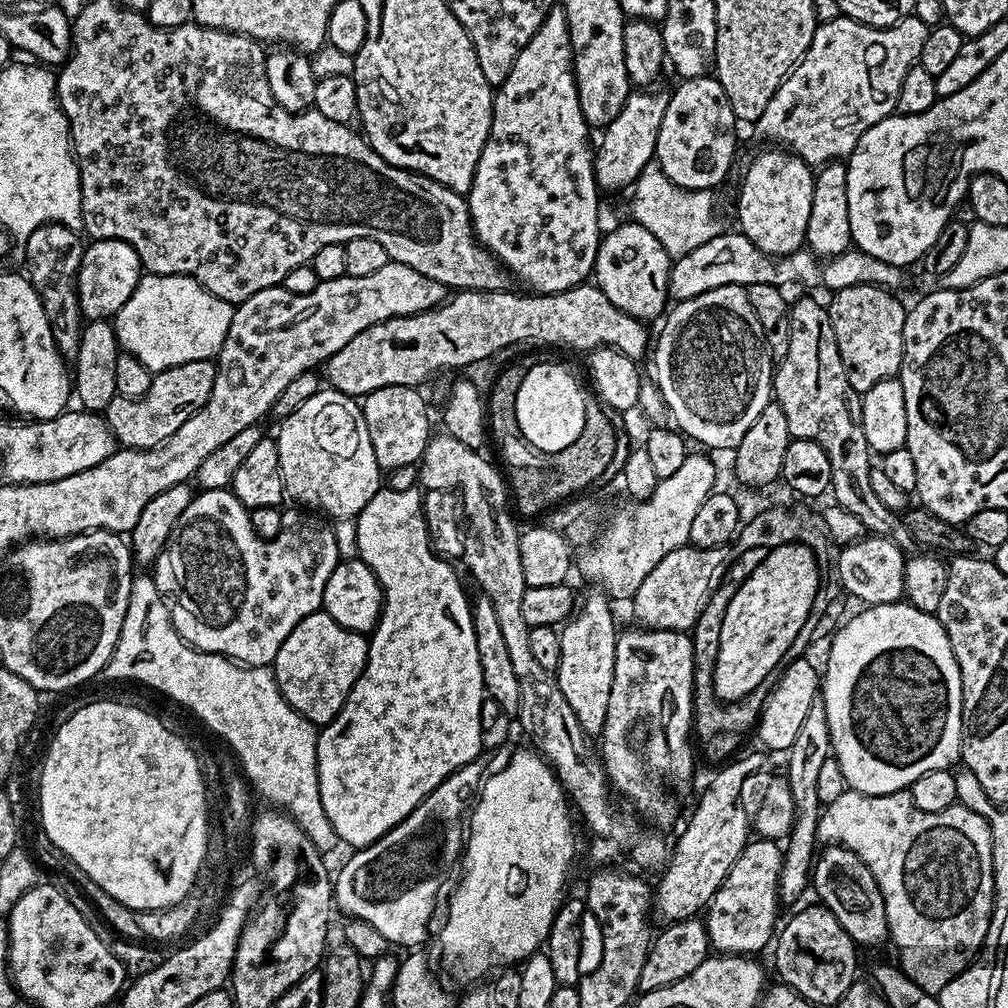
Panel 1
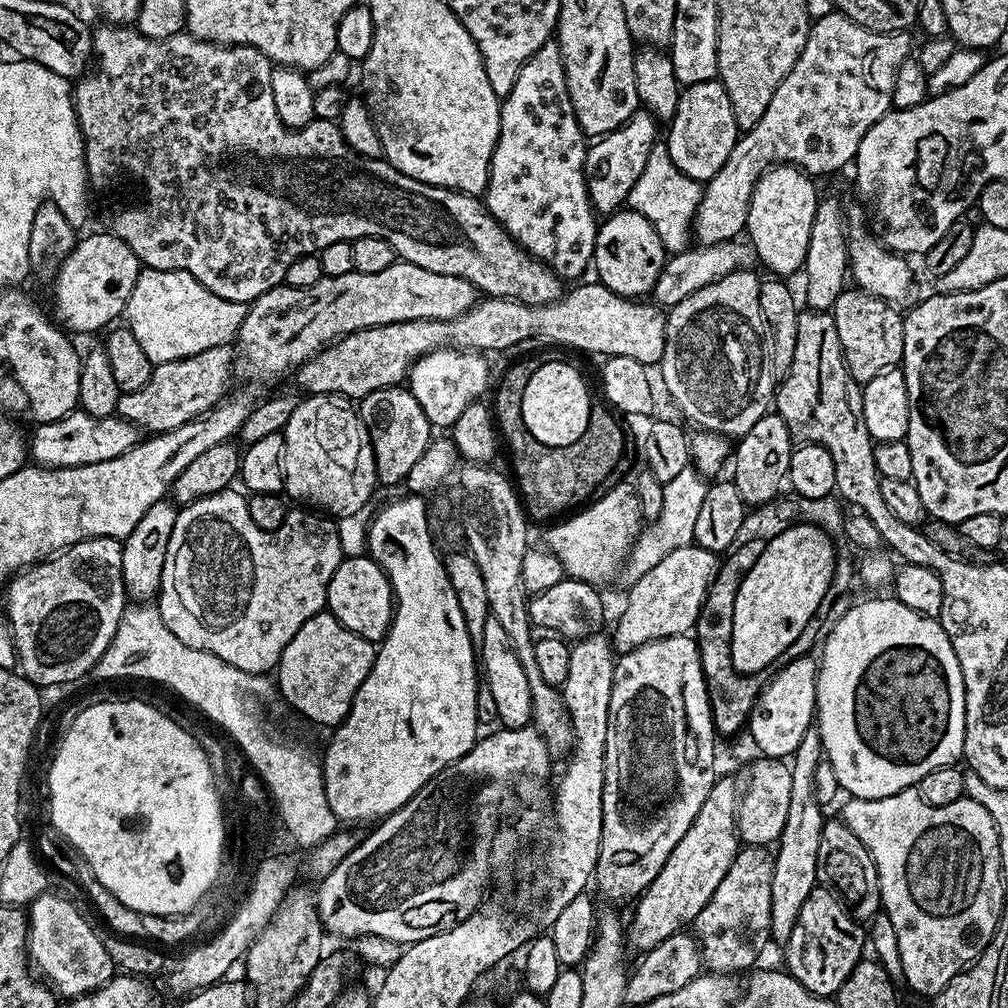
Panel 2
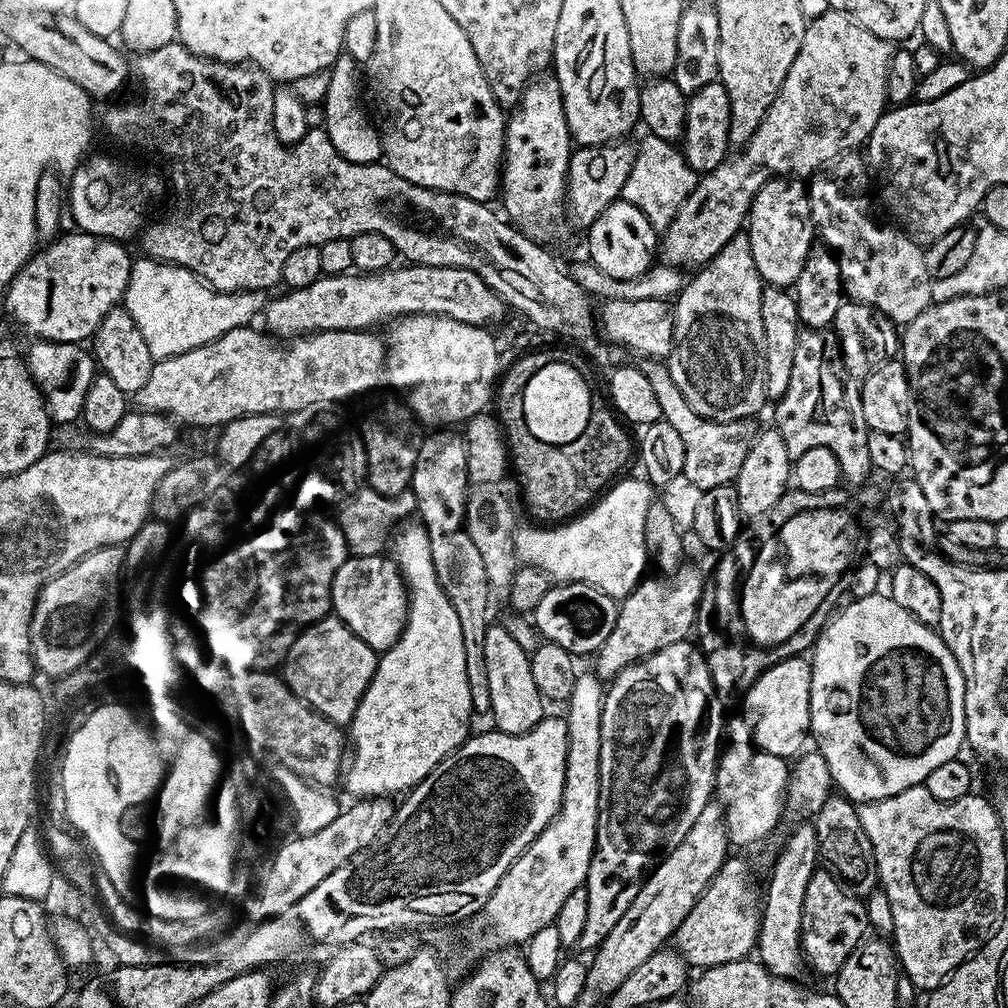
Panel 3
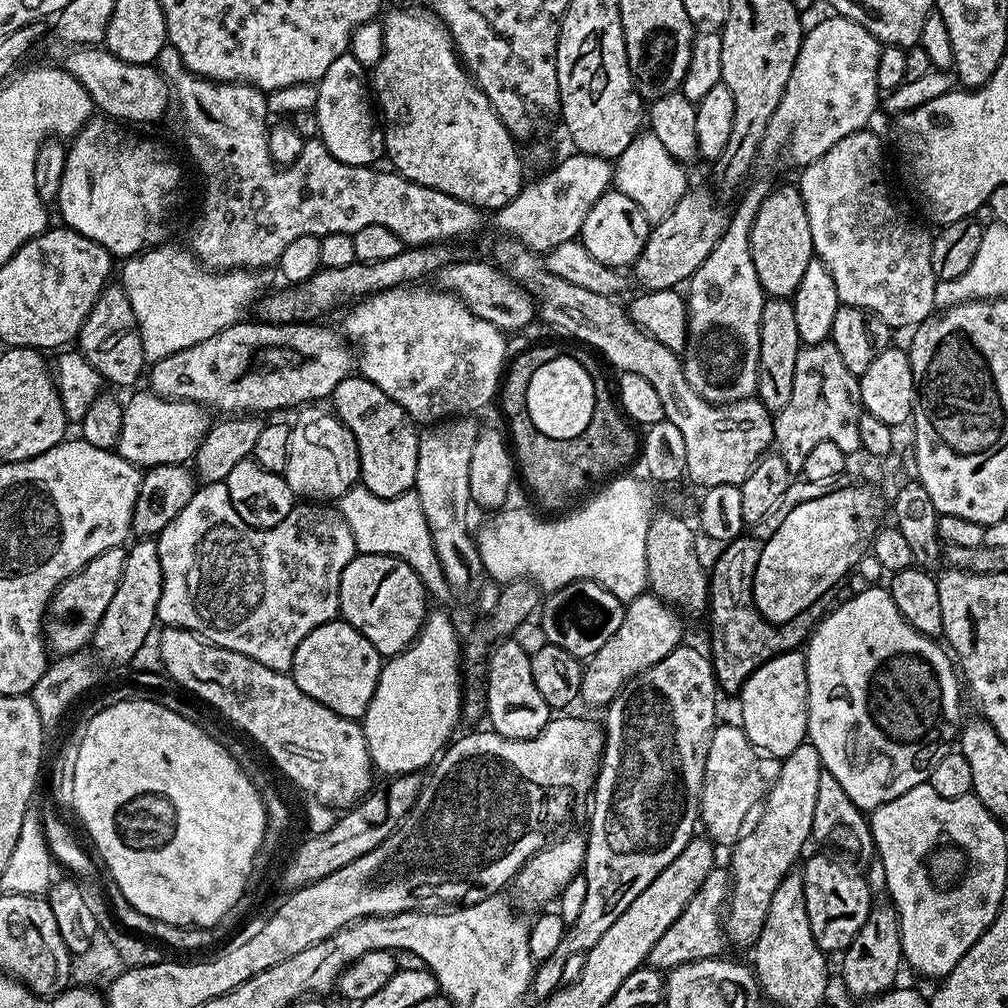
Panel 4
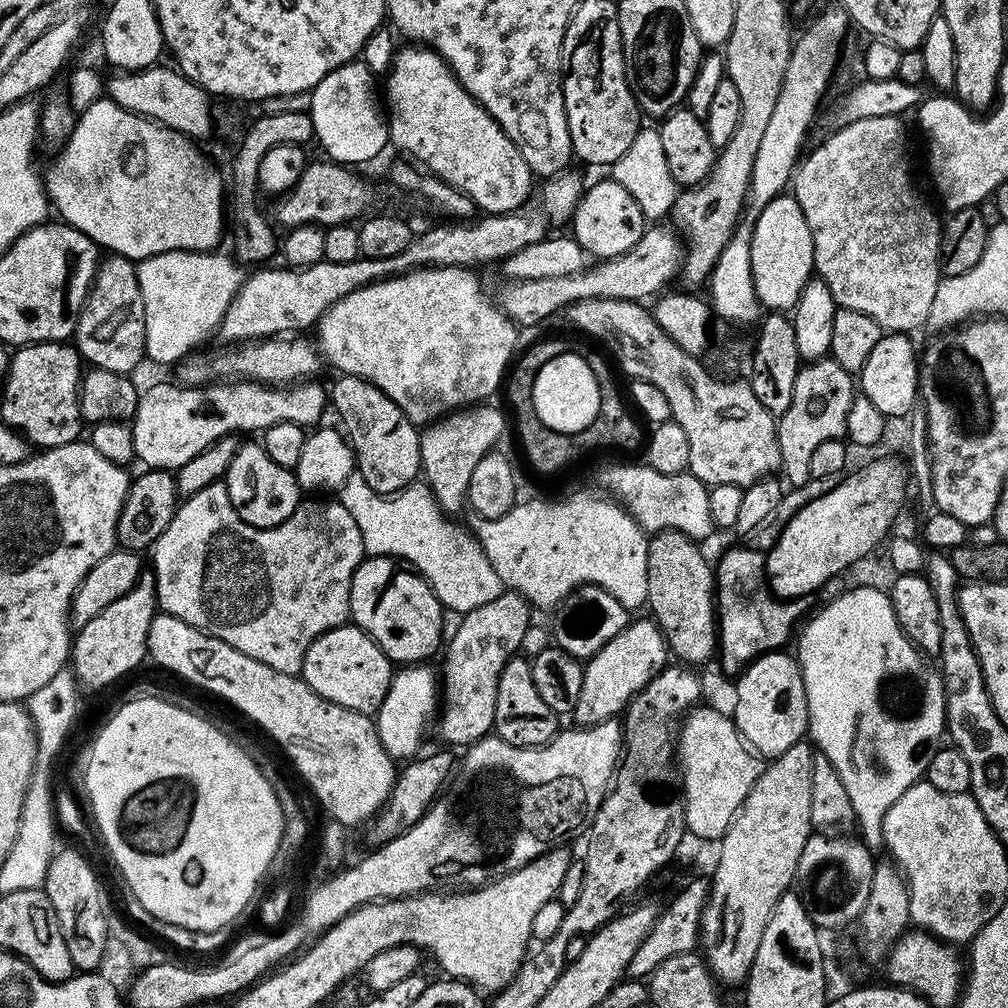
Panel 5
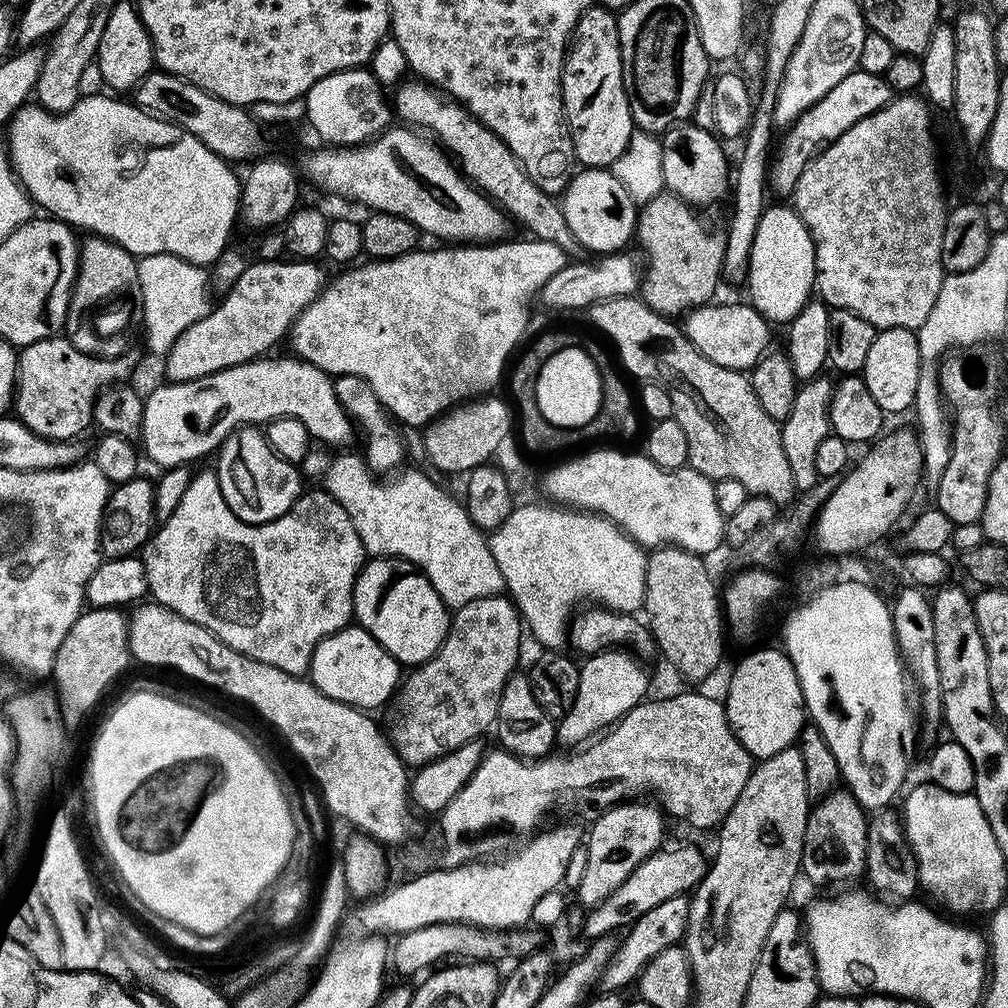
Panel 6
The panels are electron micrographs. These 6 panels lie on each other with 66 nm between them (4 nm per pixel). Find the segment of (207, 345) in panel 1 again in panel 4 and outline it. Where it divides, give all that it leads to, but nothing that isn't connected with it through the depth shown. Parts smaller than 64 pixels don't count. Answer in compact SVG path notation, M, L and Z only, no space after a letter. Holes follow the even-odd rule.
M156 246L151 250L127 257L123 261L124 280L122 279L122 287L130 298L130 304L134 306L134 314L140 323L140 337L142 338L144 355L152 362L166 358L178 350L186 350L190 346L218 334L222 329L229 328L231 324L237 323L243 317L240 315L255 302L256 295L258 295L258 300L261 293L271 289L275 285L272 283L278 280L277 273L272 270L259 272L246 268L231 270L206 268L191 251L179 252L176 248L168 247Z

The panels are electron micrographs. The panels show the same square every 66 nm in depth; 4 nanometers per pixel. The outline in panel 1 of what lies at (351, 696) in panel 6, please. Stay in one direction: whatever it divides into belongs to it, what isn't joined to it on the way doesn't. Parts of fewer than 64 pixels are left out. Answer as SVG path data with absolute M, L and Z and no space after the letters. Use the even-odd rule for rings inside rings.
M318 611L302 618L290 638L282 642L274 661L274 675L286 702L311 724L329 724L344 708L346 698L358 682L368 661L368 640L359 632L343 628L326 611Z

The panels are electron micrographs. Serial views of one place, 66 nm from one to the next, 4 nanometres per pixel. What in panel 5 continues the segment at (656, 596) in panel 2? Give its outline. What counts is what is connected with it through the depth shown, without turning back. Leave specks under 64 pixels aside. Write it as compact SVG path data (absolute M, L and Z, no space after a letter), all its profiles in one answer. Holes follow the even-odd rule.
M633 619L584 664L582 691L578 694L578 706L574 706L570 714L571 719L576 719L573 721L577 725L591 726L619 717L632 697L641 692L665 668L669 660L668 643L655 620Z

